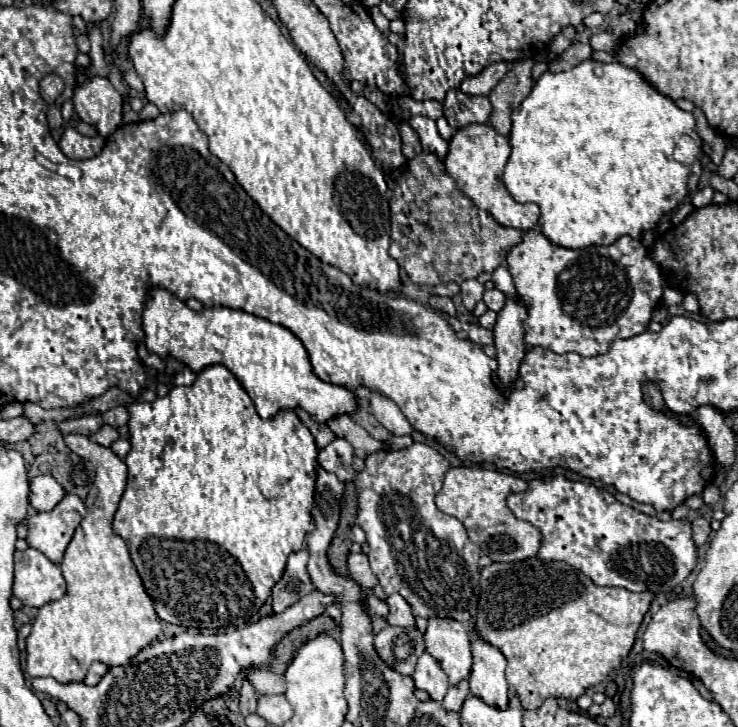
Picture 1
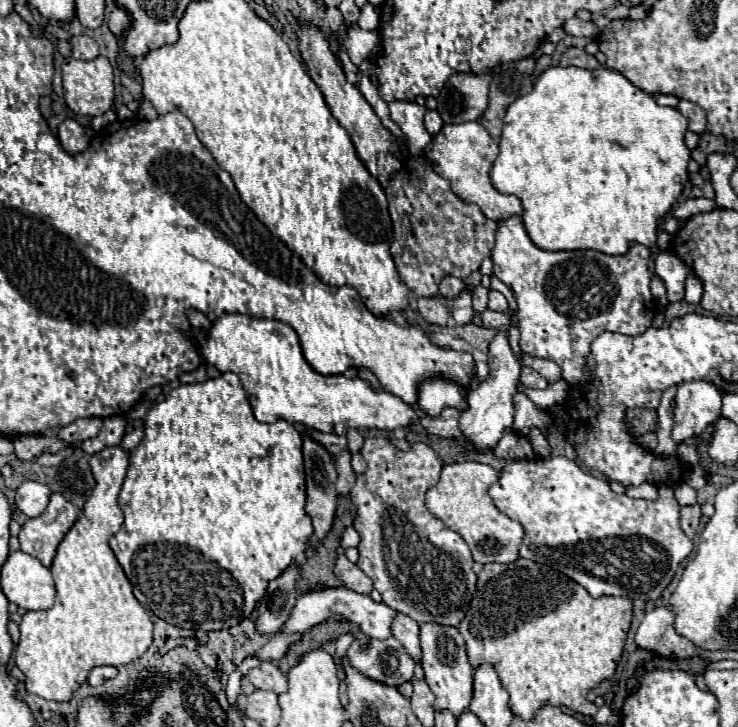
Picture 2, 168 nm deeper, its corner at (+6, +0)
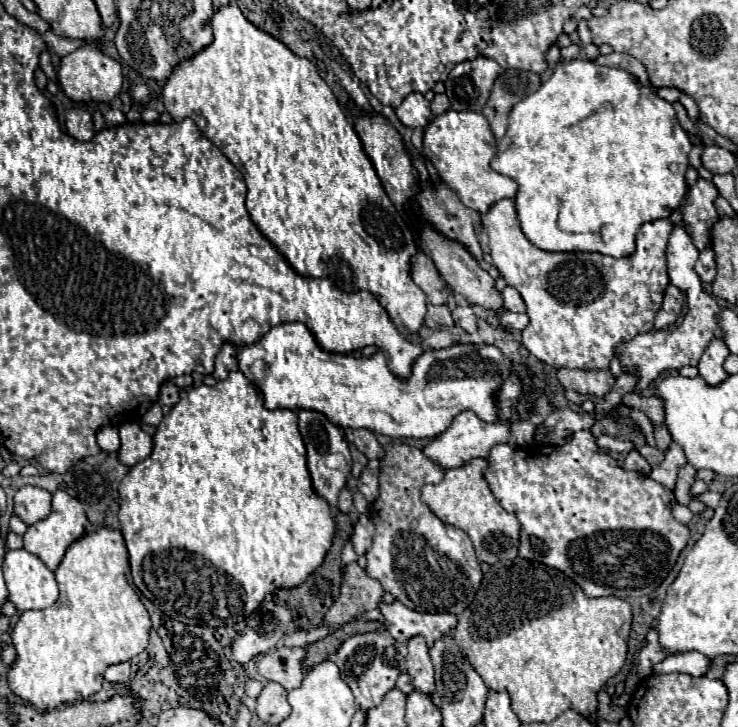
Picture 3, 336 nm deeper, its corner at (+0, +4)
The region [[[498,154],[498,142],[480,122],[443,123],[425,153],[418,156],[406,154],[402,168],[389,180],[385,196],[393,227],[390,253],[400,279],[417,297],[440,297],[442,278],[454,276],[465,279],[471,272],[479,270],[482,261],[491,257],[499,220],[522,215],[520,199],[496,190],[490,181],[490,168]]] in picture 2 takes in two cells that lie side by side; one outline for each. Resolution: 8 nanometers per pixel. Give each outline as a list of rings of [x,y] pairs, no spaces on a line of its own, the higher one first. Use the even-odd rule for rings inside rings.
[[[480,122],[443,123],[440,132],[433,136],[424,154],[432,164],[434,172],[446,181],[450,181],[454,194],[464,202],[478,206],[486,218],[498,223],[504,218],[522,215],[523,208],[520,199],[496,190],[490,181],[490,168],[499,154],[499,146]]]
[[[425,154],[404,156],[403,166],[389,180],[385,196],[393,227],[390,253],[400,279],[417,297],[440,297],[439,284],[442,278],[454,276],[465,279],[471,272],[480,269],[485,258],[491,257],[498,223],[486,218],[475,204],[466,203],[458,198],[451,190],[450,181],[446,181],[434,172]]]

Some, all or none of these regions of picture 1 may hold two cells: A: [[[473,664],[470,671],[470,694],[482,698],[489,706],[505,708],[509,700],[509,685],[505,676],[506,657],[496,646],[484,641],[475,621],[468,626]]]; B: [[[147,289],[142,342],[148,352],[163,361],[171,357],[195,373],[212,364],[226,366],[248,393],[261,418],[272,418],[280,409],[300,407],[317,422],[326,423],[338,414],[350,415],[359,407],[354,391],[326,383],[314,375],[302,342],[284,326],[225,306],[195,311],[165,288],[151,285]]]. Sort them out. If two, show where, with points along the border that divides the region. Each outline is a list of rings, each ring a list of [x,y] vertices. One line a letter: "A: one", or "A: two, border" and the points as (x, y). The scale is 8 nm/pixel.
A: one
B: one

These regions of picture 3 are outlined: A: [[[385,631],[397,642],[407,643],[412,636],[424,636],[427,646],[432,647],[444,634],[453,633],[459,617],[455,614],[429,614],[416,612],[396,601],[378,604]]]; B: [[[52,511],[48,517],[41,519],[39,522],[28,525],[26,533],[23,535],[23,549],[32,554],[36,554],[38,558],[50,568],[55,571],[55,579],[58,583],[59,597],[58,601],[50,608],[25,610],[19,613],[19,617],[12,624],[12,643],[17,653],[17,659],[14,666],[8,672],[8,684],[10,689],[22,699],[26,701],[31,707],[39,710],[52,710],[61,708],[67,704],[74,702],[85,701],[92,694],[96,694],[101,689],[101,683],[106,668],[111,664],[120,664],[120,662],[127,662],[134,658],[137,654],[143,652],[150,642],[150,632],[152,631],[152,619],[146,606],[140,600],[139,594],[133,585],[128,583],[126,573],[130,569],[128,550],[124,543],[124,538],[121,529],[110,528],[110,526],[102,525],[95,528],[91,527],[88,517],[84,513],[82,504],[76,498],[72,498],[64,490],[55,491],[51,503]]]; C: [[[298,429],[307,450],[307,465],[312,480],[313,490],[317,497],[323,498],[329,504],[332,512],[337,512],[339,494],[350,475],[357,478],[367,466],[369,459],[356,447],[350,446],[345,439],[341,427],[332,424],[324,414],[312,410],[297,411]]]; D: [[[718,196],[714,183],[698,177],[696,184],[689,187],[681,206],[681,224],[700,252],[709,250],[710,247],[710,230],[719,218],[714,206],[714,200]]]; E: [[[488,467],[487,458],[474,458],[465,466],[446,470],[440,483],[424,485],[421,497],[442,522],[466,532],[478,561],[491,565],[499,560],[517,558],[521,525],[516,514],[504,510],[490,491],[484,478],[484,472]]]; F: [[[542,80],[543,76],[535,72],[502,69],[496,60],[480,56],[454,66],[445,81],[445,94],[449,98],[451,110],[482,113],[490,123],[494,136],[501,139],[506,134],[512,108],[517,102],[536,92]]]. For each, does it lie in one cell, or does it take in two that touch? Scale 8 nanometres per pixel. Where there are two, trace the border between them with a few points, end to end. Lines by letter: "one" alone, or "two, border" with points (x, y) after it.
A: one
B: two, border (92, 528), (84, 532), (65, 550), (55, 571)
C: two, border (350, 446), (351, 460), (351, 474)
D: one
E: one
F: two, border (503, 69), (493, 81), (489, 95), (481, 110), (482, 112)

